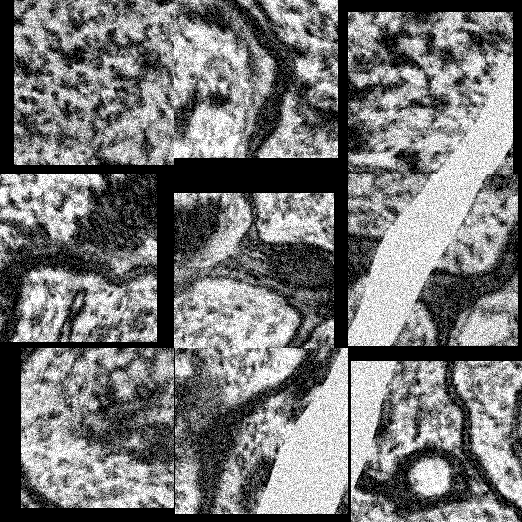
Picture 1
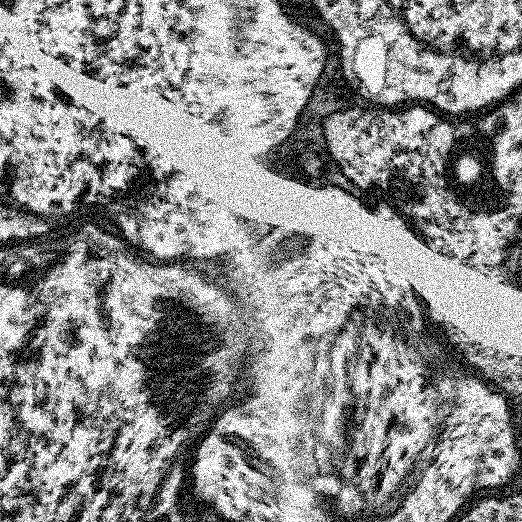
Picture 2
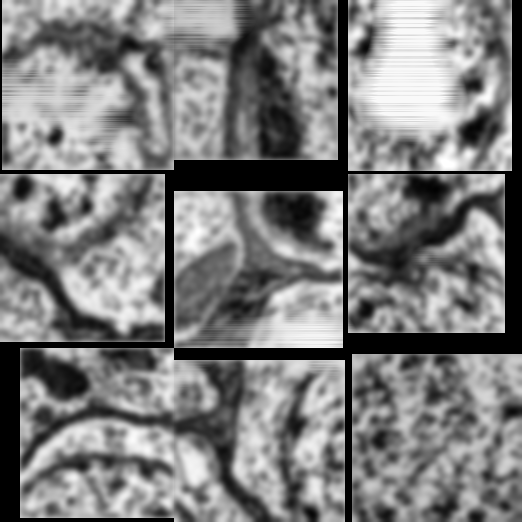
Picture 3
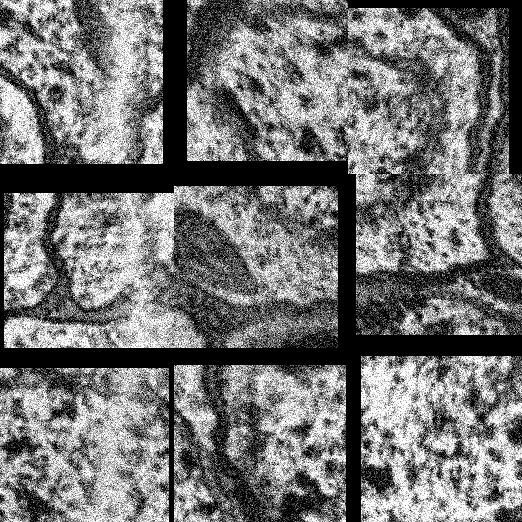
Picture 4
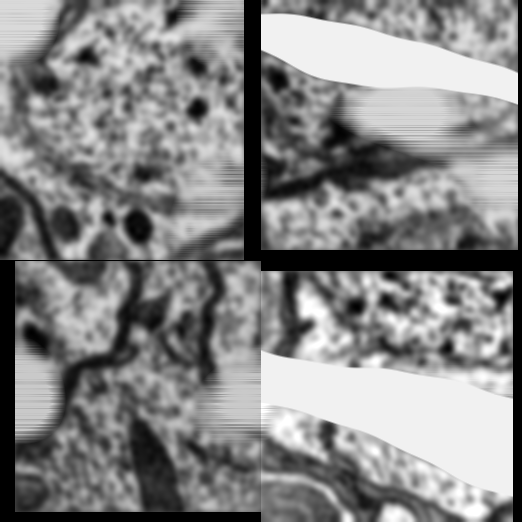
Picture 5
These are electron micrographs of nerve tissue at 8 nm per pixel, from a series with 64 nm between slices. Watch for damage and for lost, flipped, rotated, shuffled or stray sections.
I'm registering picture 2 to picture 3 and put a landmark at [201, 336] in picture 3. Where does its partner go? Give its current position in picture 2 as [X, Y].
[313, 179]

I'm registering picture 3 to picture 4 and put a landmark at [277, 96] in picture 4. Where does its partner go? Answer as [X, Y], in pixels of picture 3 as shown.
[57, 208]

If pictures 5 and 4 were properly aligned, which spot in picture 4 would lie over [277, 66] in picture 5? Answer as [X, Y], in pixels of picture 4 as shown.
[492, 429]

